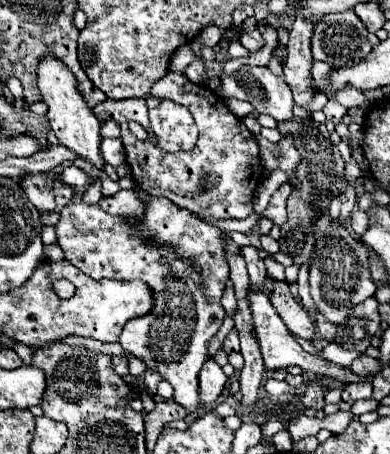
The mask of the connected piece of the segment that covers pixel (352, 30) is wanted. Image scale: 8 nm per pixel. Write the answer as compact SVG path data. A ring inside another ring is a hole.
M354 10L328 14L314 26L314 60L328 62L332 68L346 68L356 60L364 60L368 52L372 52L368 30L358 20Z

